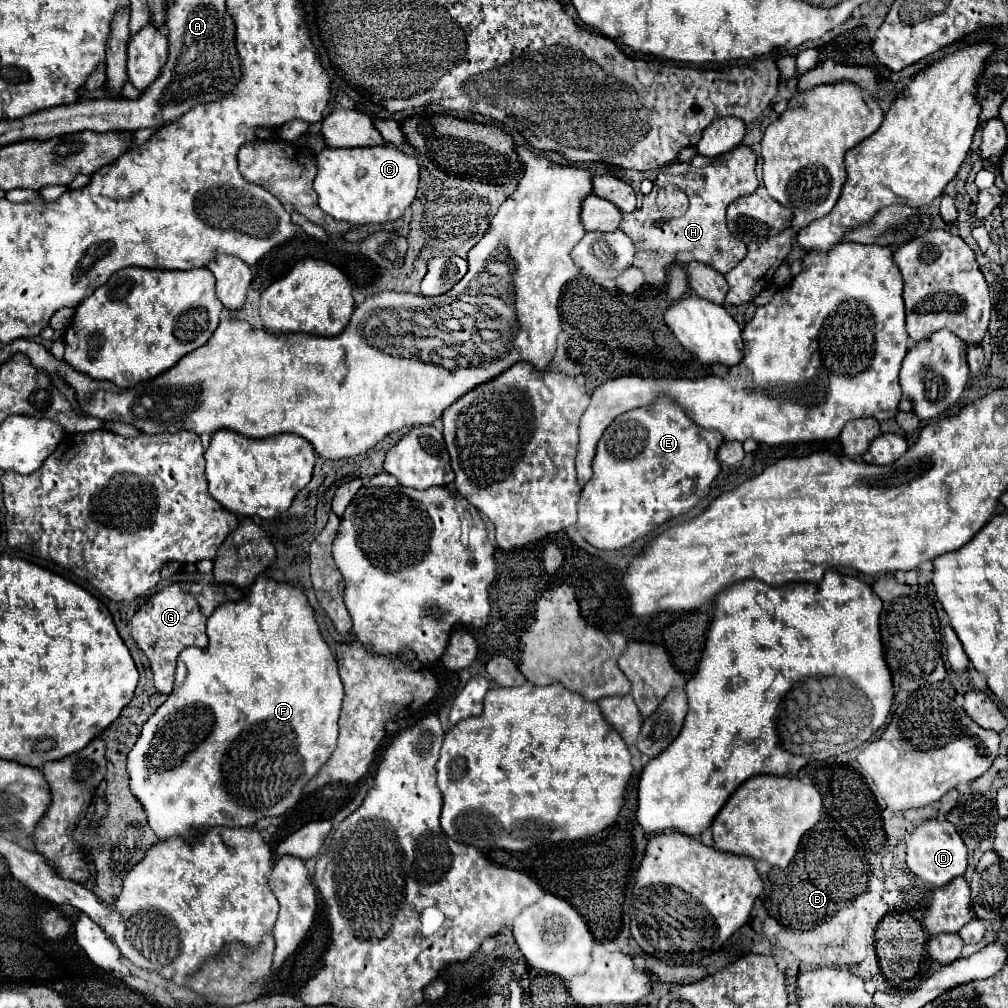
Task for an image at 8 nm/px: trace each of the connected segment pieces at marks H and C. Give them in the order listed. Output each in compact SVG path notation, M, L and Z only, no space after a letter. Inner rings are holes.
M747 145L717 157L695 155L691 161L663 167L653 183L653 191L643 197L641 207L621 219L619 229L633 239L637 249L633 265L645 275L663 277L675 263L701 261L725 275L747 255L747 245L727 229L725 211L737 197L751 195L757 187L755 153ZM681 197L687 197L687 211L681 211Z
M393 145L383 147L355 147L355 149L325 149L317 155L317 177L315 191L319 195L319 207L339 221L349 221L357 225L377 225L395 221L403 215L403 211L413 203L419 183L419 163L415 157L403 153Z

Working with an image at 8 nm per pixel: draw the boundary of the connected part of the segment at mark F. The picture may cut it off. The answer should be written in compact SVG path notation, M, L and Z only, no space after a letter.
M259 575L255 583L249 587L249 593L239 601L227 601L219 605L213 615L207 621L207 633L209 633L209 647L197 649L187 647L181 651L177 659L177 675L175 675L175 687L167 701L151 715L149 723L143 725L141 735L131 749L127 757L127 771L131 775L131 791L141 801L141 805L147 811L149 825L157 833L159 839L169 839L175 835L185 837L187 841L193 841L195 835L201 833L203 827L253 827L263 817L277 817L291 809L301 799L301 789L317 775L321 765L331 757L337 735L339 735L339 713L341 713L341 701L343 701L343 683L337 673L337 661L321 637L319 625L315 621L313 607L309 605L303 587L295 581L275 581L267 575Z

